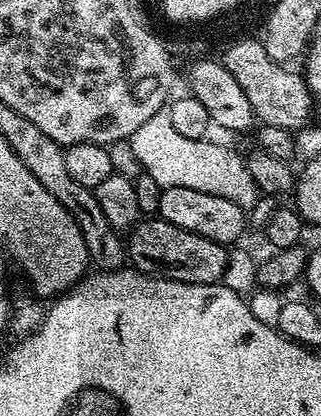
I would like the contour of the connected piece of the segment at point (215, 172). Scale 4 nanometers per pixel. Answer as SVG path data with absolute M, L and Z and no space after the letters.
M167 110L153 114L153 118L145 122L145 126L131 135L130 144L142 171L147 172L162 189L185 186L189 190L217 194L221 198L229 198L229 202L237 202L237 206L245 210L254 208L256 200L260 199L261 193L255 187L242 155L239 157L233 149L226 148L223 144L214 144L211 138L183 138L177 134Z

